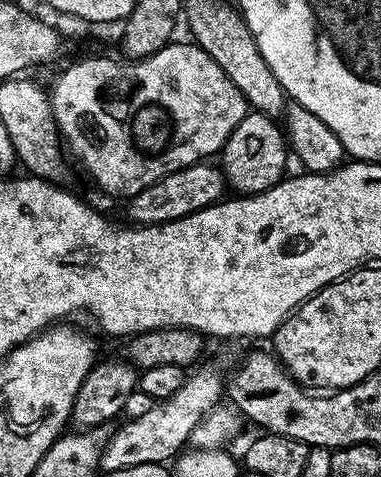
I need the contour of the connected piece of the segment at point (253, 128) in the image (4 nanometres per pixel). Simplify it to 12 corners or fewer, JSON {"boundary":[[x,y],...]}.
{"boundary":[[255,110],[222,149],[240,194],[273,188],[290,161],[286,136]]}

